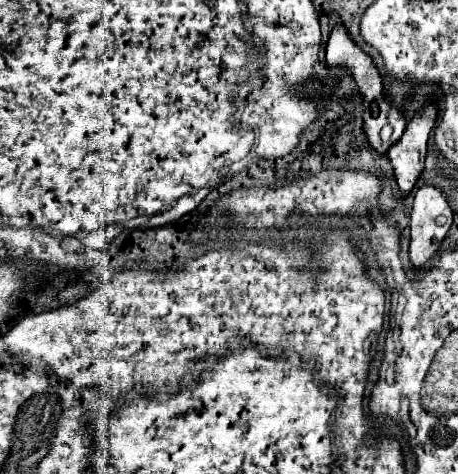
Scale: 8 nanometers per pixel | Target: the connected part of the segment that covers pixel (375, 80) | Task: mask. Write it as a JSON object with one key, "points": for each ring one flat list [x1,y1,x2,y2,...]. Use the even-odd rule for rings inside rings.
{"points":[[335,24,333,30,331,30,329,42,327,42,327,66,347,66,347,70,353,74,353,78,355,78,355,82,357,82,361,94,363,94,363,102,365,102,365,136,367,136,369,144,371,144,377,152,385,154,385,152,389,150,389,146,393,146,393,144,401,138,401,134,403,134,407,122,405,122,405,116,401,114,401,110,395,108,395,106,391,104,391,100,387,102,387,94,383,92,383,78,381,78,379,70,375,68,373,58,371,58,369,54,365,54,365,52,351,40,351,36,349,36,349,32,347,32,347,28,345,28,343,24],[383,126,391,126,391,130,393,130,387,140,381,138]]}

